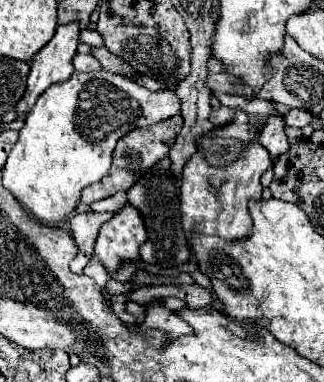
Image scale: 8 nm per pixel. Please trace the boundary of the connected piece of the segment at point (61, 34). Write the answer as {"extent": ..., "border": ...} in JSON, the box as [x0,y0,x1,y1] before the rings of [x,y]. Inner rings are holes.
{"extent":[16,23,78,119],"border":[[[74,23],[58,25],[54,37],[34,55],[30,63],[30,75],[26,81],[24,97],[16,103],[18,119],[26,119],[36,99],[54,83],[70,79],[74,73],[72,57],[76,55],[78,45],[78,27]]]}

